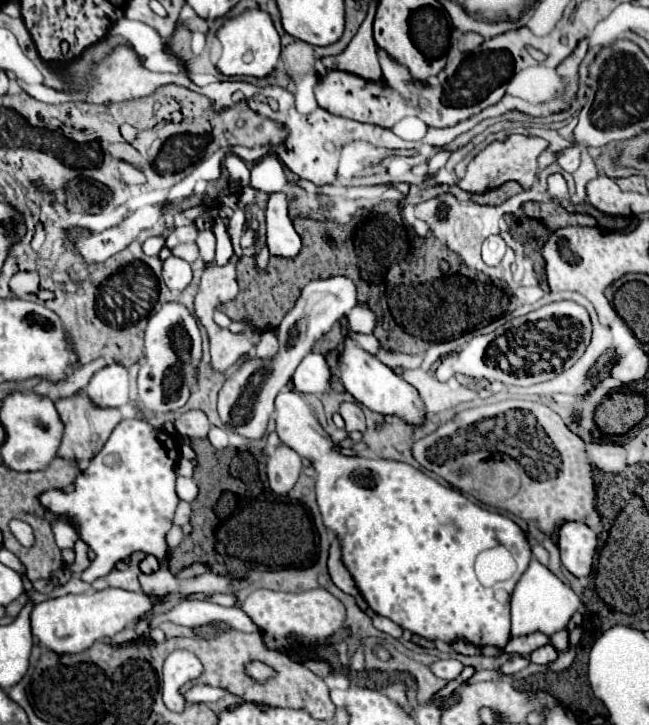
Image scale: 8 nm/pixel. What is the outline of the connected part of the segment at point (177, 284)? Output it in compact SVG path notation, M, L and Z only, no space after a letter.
M171 255L163 261L163 279L171 291L183 291L191 283L191 265Z

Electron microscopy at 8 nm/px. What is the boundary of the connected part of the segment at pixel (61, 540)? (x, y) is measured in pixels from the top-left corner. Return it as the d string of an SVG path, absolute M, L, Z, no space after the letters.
M55 521L55 539L61 549L71 549L79 539L79 533L65 521Z

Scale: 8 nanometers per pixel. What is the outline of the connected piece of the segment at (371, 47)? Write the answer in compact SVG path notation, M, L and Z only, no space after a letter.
M369 7L365 21L361 23L359 31L345 47L345 51L321 59L327 69L343 69L359 77L367 77L367 81L381 81L383 75L377 61L377 45L373 41L373 29L371 29L373 17L375 17L375 9Z

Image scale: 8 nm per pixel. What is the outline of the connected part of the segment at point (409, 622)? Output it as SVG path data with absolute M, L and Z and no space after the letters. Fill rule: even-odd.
M297 391L279 393L279 397L275 399L275 421L279 439L301 457L309 459L313 469L317 471L315 489L323 523L339 537L343 563L375 613L389 617L403 629L409 629L429 641L441 639L445 643L451 643L453 639L467 639L477 647L507 645L507 641L511 639L509 599L519 577L525 573L531 561L531 547L525 539L525 533L509 517L491 513L475 505L463 493L437 483L411 465L369 457L347 457L339 453L339 445L319 425L315 413ZM495 537L505 537L505 547L513 553L517 571L513 579L487 589L479 583L473 571L473 563L477 553L497 545Z

